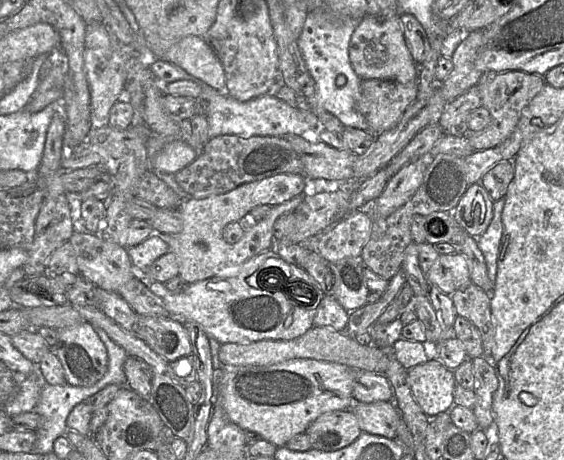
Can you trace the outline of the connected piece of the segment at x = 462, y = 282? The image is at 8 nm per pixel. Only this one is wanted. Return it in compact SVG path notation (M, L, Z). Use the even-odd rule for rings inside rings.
M457 251L440 254L426 273L426 278L430 285L449 295L472 283L467 259Z

